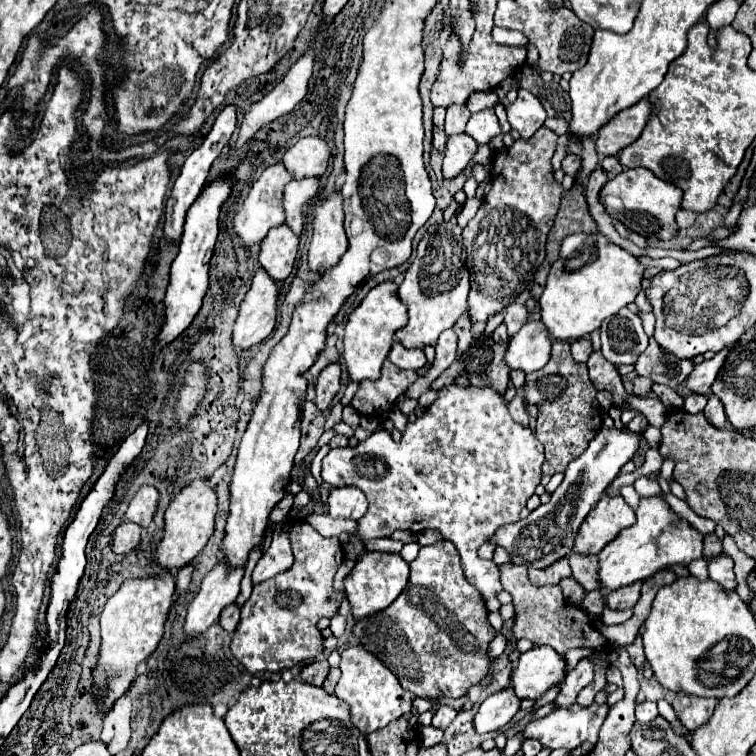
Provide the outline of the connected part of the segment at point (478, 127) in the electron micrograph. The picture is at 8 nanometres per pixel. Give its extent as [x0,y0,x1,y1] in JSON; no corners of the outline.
[465,108,502,145]

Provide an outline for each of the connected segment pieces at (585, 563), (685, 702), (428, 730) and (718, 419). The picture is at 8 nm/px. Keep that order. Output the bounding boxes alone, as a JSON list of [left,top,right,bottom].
[[569,552,599,590],[671,692,717,732],[419,726,443,746],[705,394,727,430]]

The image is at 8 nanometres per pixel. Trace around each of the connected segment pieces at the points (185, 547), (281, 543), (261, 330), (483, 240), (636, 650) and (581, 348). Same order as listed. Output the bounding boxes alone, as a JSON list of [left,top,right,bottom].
[[157,478,217,568],[253,520,293,584],[233,270,281,350],[463,126,563,324],[627,636,647,668],[571,338,593,362]]

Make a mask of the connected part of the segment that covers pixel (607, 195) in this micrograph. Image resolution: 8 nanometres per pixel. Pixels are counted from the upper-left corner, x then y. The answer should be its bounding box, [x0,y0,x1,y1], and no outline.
[599,168,681,240]

